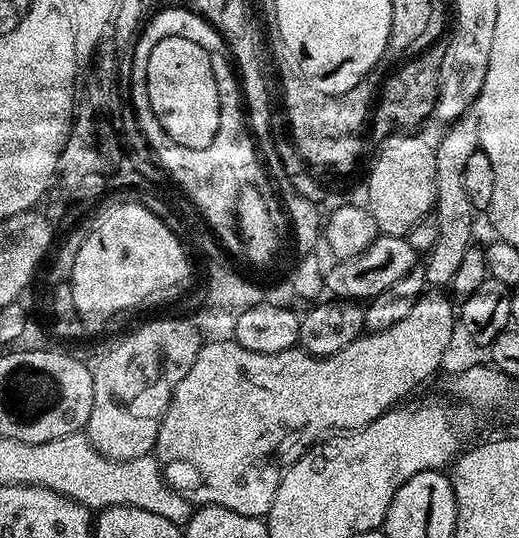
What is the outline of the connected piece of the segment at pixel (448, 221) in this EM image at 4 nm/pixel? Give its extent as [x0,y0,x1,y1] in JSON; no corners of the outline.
[425,114,480,286]

